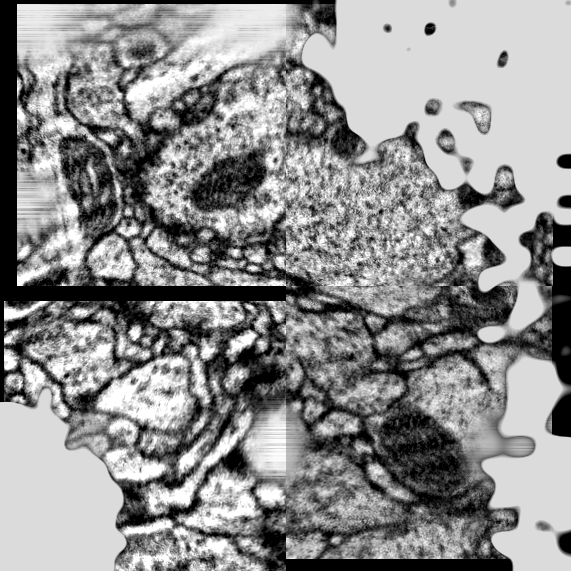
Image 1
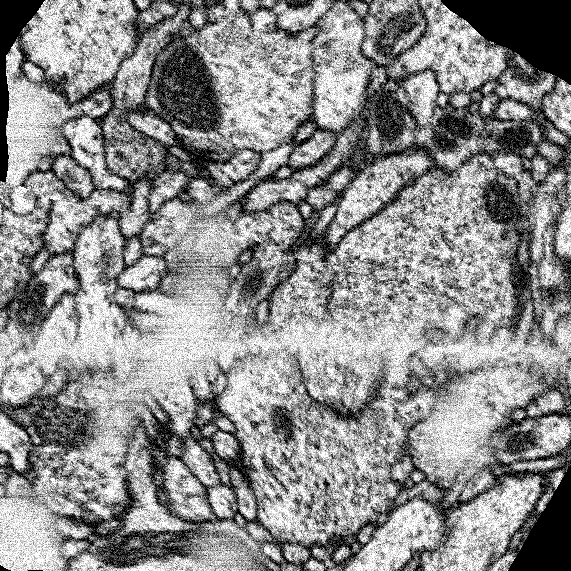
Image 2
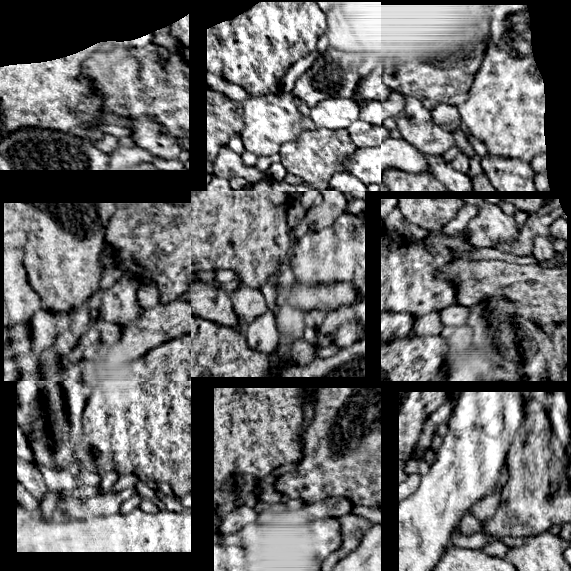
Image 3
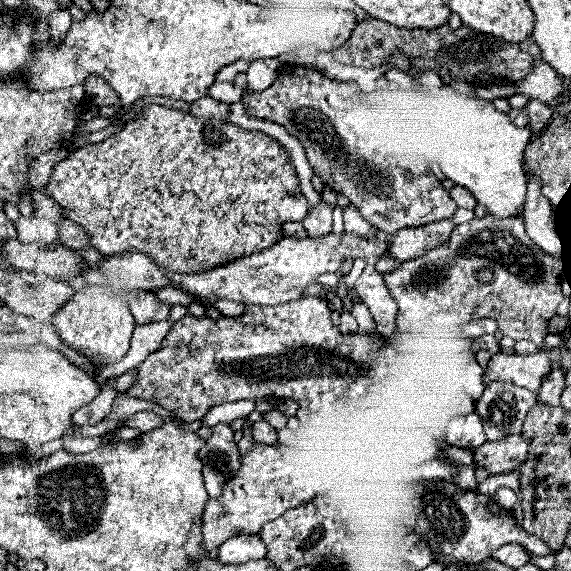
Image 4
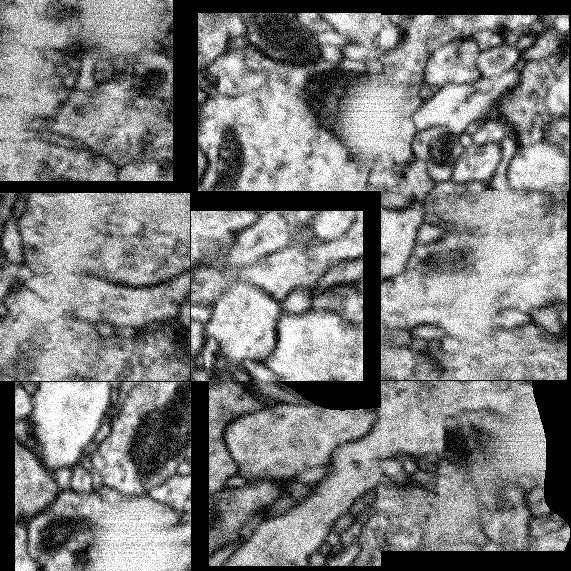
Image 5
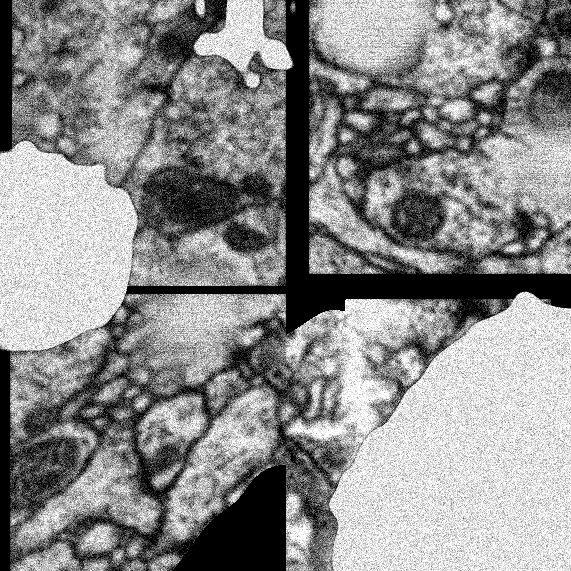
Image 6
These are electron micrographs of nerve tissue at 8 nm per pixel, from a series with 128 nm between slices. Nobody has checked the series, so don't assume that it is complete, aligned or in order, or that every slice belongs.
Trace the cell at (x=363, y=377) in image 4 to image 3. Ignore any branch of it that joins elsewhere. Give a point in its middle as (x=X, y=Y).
(x=243, y=222)

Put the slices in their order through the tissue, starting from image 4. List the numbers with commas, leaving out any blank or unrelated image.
4, 5, 3, 1, 2, 6

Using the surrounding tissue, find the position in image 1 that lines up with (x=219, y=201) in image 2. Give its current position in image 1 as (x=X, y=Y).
(x=322, y=386)

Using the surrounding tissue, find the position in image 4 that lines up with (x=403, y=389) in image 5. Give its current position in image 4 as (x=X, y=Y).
(x=82, y=16)

